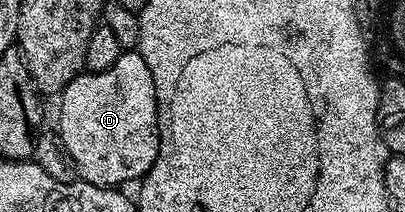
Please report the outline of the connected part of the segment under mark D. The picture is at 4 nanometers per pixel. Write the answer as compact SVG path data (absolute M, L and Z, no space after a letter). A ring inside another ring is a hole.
M121 50L118 61L105 71L75 75L58 96L60 127L58 133L76 166L77 176L83 182L99 187L123 188L123 183L135 184L143 180L160 156L160 112L156 109L154 77L139 50Z

